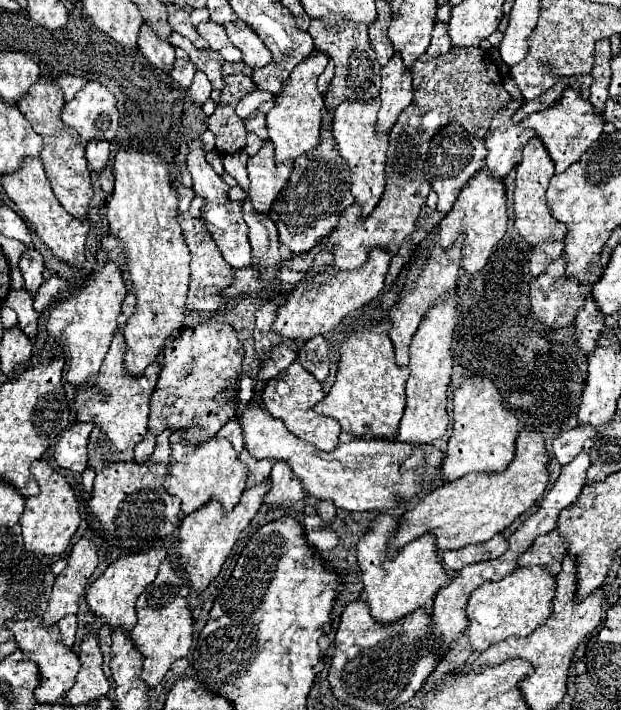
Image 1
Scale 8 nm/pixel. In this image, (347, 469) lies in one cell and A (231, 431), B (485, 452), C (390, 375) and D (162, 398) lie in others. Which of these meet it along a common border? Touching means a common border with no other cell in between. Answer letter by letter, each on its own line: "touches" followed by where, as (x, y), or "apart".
A: touches (241, 431)
B: touches (442, 463)
C: touches (372, 438)
D: touches (226, 403)

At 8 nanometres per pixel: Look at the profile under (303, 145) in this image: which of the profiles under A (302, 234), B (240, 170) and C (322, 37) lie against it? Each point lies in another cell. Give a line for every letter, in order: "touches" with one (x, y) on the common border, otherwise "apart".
A: touches (312, 150)
B: apart
C: touches (322, 52)

